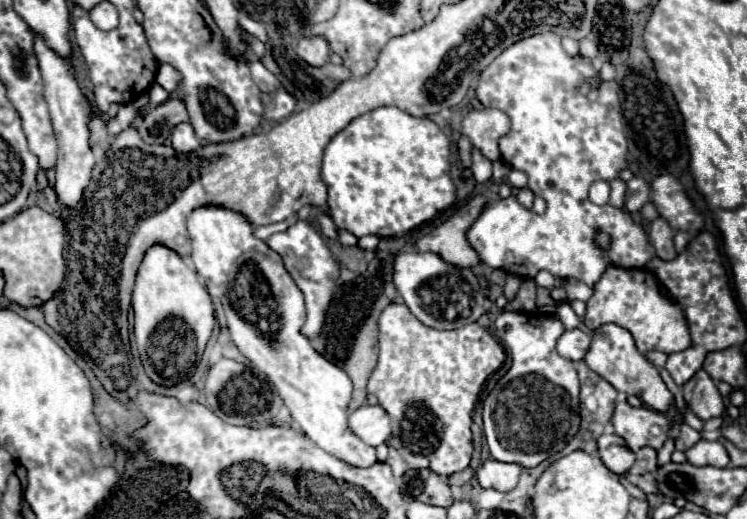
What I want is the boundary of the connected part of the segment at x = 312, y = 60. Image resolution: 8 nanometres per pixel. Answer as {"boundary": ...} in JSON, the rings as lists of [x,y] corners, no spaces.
{"boundary":[[[302,37],[298,41],[296,51],[306,63],[310,63],[314,67],[320,67],[322,63],[326,63],[328,55],[330,55],[328,53],[328,43],[322,37]]]}

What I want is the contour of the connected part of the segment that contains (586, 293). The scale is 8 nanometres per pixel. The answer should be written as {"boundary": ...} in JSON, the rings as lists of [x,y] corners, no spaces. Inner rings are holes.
{"boundary":[[[566,279],[564,281],[564,289],[568,293],[568,301],[576,301],[576,299],[588,301],[592,297],[592,293],[594,293],[592,287],[588,287],[586,283],[582,283],[578,279]]]}

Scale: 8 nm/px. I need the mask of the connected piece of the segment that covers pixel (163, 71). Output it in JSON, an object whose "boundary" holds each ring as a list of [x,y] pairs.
{"boundary":[[[162,63],[158,67],[158,73],[156,73],[156,83],[160,87],[164,87],[168,93],[176,91],[176,87],[178,87],[178,71],[174,71],[174,67]]]}

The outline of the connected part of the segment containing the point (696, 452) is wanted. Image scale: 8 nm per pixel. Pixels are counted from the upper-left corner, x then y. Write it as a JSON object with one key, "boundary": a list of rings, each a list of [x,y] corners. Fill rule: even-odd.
{"boundary":[[[700,439],[692,449],[686,451],[686,457],[690,463],[694,463],[698,467],[704,467],[704,465],[728,467],[730,465],[730,457],[728,457],[728,453],[720,441]]]}

